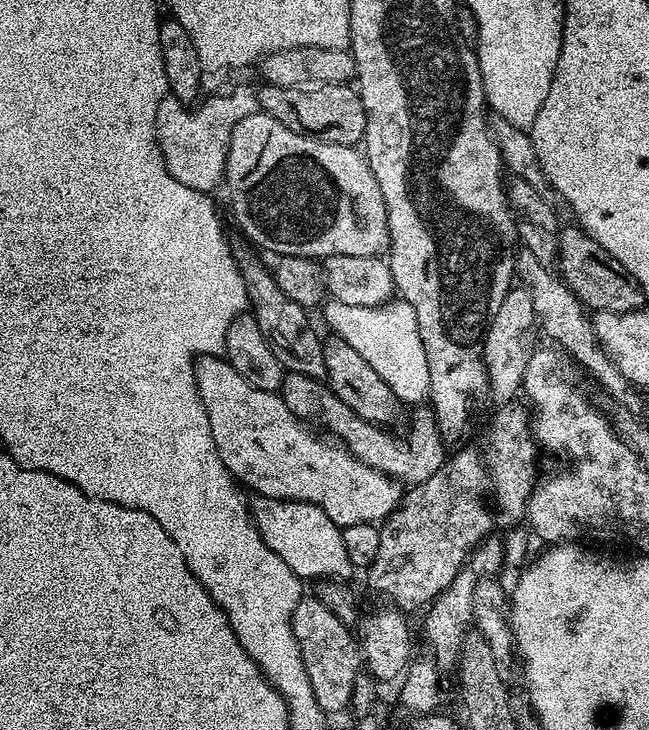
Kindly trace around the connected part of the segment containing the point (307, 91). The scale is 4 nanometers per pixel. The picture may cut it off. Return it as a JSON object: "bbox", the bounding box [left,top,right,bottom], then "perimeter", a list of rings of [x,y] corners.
{"bbox":[258,83,366,146],"perimeter":[[[265,83],[258,92],[258,108],[270,118],[278,118],[282,126],[316,140],[331,144],[356,146],[363,141],[366,114],[359,91],[348,84],[322,84],[302,88],[287,88]]]}

